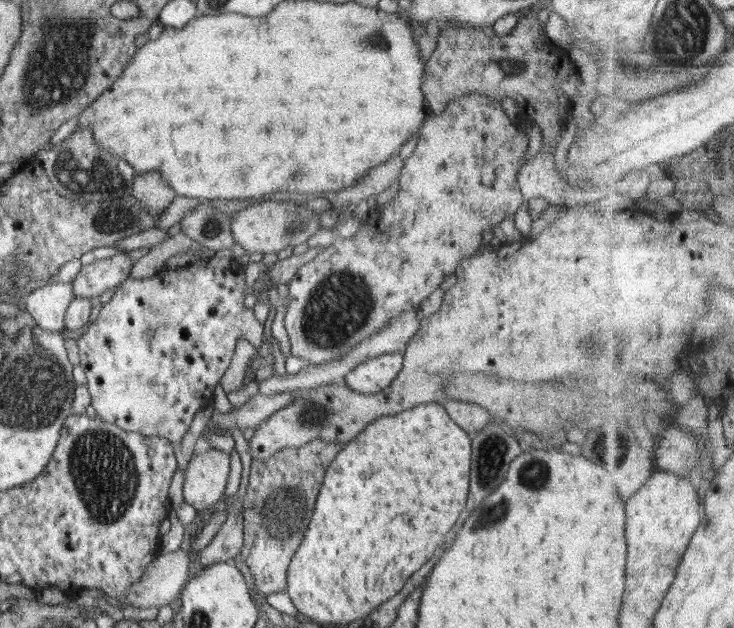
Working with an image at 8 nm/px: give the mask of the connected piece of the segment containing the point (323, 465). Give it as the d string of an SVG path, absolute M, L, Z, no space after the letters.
M316 439L300 447L282 448L267 460L252 461L243 501L244 542L238 557L249 566L258 595L286 592L287 568L304 538L314 500L338 451L337 445Z

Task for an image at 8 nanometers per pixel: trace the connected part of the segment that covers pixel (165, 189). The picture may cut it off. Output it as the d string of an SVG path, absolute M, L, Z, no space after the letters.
M152 170L144 174L134 174L132 195L152 214L162 215L164 209L172 204L177 194L162 178L160 172Z

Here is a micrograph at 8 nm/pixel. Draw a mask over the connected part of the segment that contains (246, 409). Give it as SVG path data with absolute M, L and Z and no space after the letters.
M292 391L277 393L276 395L254 395L247 403L236 408L230 414L220 414L220 412L212 413L202 438L206 441L208 431L210 429L220 429L220 431L228 431L232 435L234 429L240 429L242 434L247 428L256 431L256 427L262 421L268 419L274 412L288 406L293 402Z

